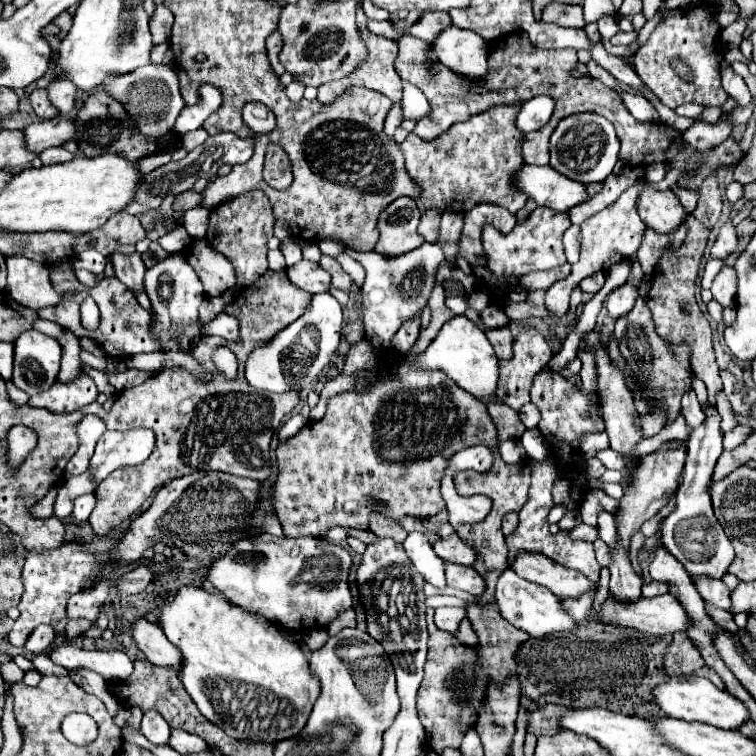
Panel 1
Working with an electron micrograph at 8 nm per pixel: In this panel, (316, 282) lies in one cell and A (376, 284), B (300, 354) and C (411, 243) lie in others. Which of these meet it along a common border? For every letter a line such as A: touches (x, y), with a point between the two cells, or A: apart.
A: apart
B: touches (320, 292)
C: apart

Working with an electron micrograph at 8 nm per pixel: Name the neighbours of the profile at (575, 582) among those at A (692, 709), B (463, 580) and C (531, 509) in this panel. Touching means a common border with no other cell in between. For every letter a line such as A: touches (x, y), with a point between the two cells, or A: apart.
A: apart
B: apart
C: touches (556, 562)

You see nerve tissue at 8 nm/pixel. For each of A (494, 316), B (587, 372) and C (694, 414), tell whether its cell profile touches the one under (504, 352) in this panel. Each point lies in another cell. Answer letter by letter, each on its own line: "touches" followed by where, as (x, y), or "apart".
A: touches (497, 327)
B: apart
C: apart

